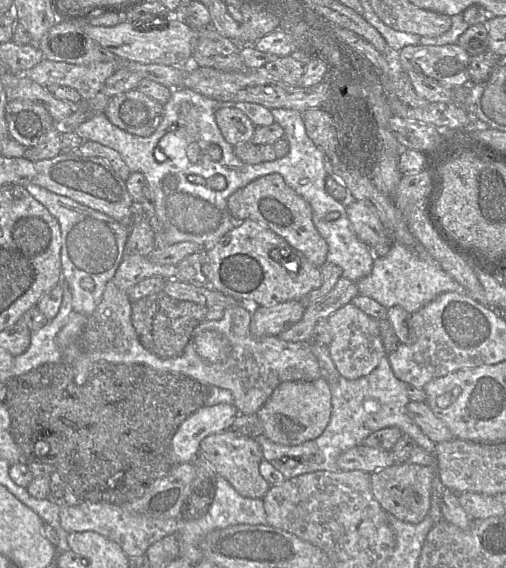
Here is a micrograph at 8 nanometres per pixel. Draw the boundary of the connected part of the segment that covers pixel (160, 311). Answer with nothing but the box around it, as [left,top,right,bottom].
[131,292,208,358]

